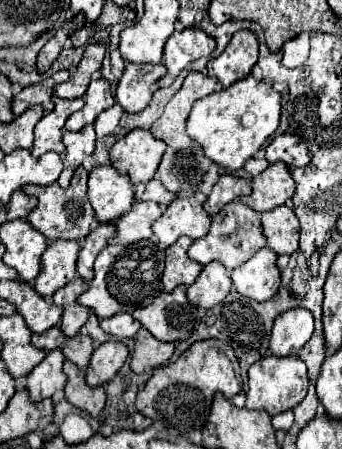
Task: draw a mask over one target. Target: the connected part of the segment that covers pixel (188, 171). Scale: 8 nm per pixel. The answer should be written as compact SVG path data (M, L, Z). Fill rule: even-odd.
M188 73L180 91L168 101L162 117L152 125L152 135L160 141L166 143L166 151L162 155L162 161L158 165L158 171L156 171L156 177L162 181L162 185L170 191L170 193L176 193L176 195L188 195L192 191L196 191L202 183L202 177L206 175L206 171L210 169L212 161L202 153L202 147L186 133L186 119L188 119L188 113L192 109L192 103L196 99L202 99L210 93L214 93L218 89L218 81L208 77L208 75L202 75L202 73Z

